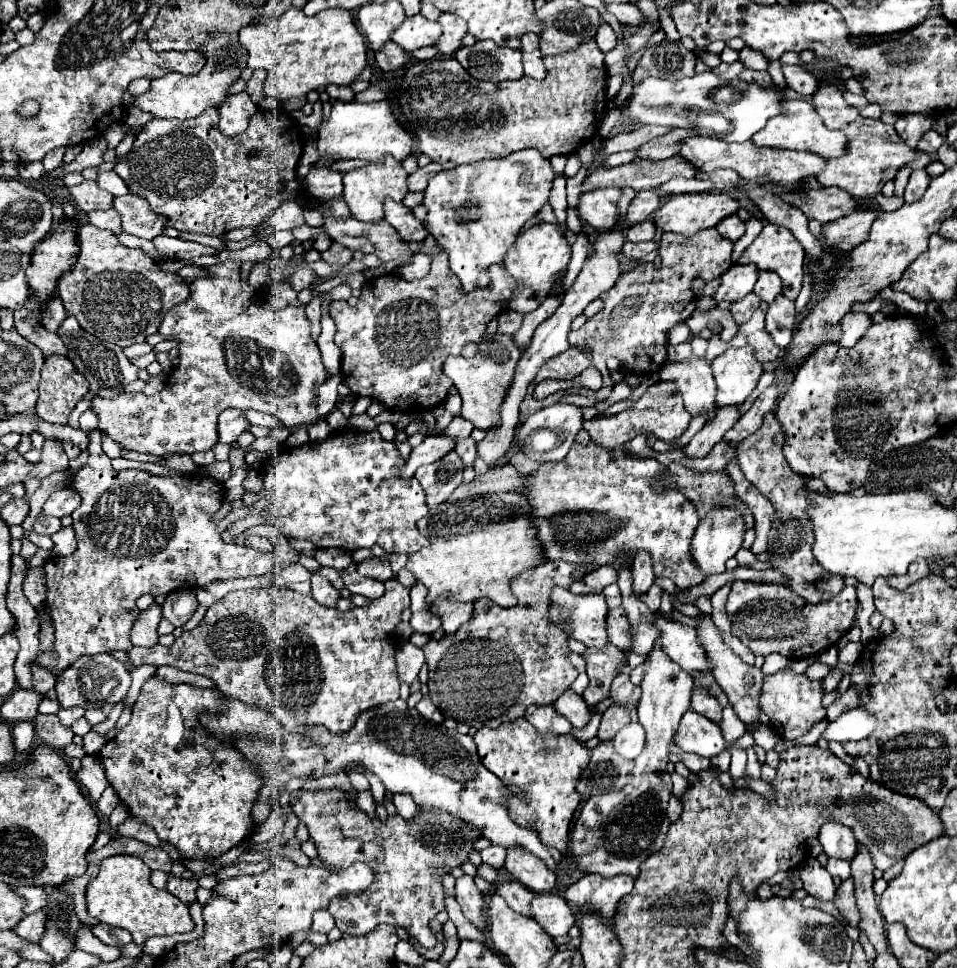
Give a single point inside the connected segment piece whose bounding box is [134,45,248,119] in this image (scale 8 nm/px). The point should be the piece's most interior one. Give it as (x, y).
(174, 96)

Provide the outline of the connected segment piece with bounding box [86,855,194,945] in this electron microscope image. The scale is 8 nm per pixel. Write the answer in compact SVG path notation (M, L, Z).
M114 855L102 861L98 877L88 883L86 905L90 917L126 929L138 945L154 935L188 933L194 929L188 907L166 889L152 887L150 867L134 855Z

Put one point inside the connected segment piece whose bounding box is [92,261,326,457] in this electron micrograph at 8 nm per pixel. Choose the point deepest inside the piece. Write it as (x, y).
(234, 352)

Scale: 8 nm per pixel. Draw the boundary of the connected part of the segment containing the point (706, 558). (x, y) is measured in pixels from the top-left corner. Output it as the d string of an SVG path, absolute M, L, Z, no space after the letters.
M716 507L698 523L692 539L694 561L706 575L724 573L724 563L738 553L744 533L744 519L736 509Z

